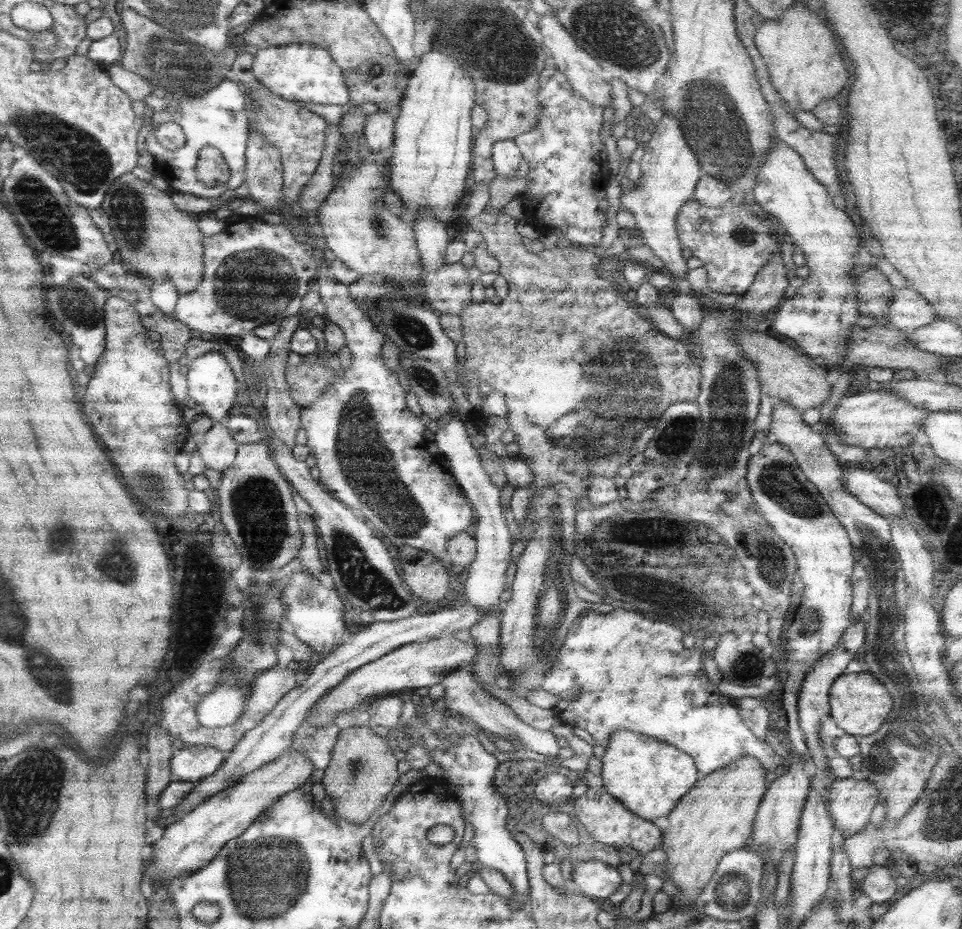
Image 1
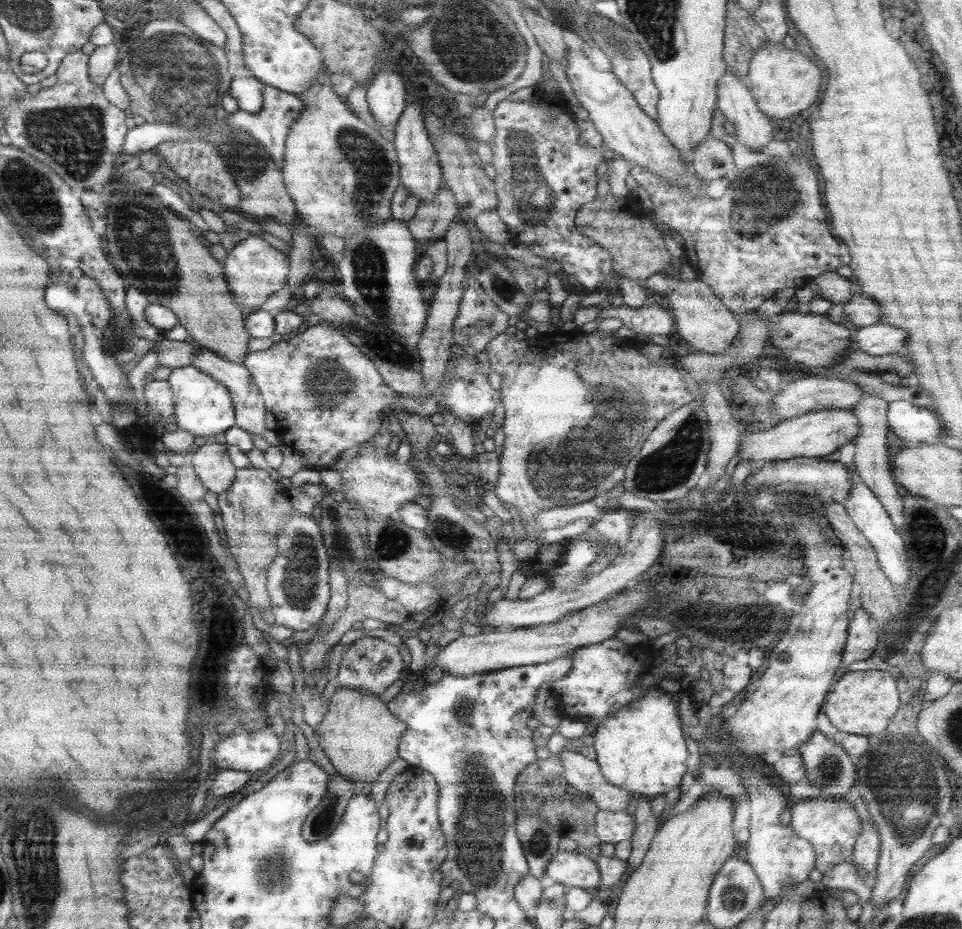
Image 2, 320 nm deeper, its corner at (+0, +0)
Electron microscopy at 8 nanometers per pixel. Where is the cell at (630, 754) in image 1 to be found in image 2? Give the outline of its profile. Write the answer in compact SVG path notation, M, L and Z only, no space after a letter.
M653 687L643 692L643 696L639 696L631 704L619 707L597 726L591 735L593 737L592 747L595 749L594 761L598 764L600 773L607 783L615 788L631 792L634 797L645 797L647 800L679 788L681 776L686 772L684 762L687 751L677 710L677 705L671 702L667 694Z

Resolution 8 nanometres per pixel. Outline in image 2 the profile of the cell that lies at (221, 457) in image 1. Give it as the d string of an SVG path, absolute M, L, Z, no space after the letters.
M207 441L188 456L188 461L205 492L218 495L231 486L236 468L231 464L223 444Z

